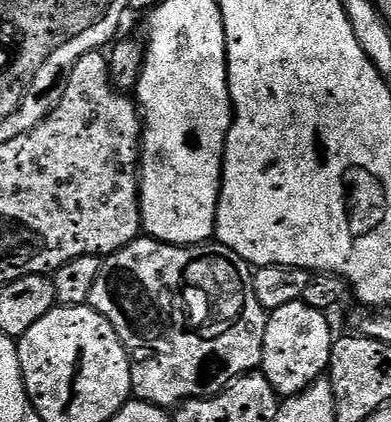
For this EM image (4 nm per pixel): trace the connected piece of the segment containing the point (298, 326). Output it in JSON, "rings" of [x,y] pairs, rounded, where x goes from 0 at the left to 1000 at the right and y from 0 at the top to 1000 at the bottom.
{"rings":[[[770,711],[688,737],[665,882],[724,945],[777,929],[841,879],[859,791],[844,784],[844,763],[834,754],[841,751],[826,737]]]}

